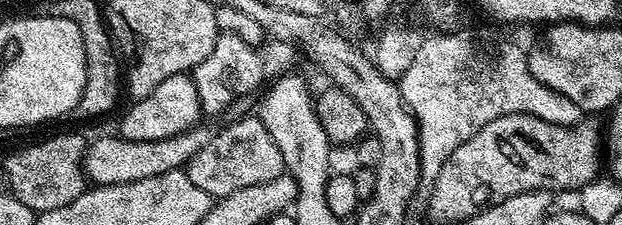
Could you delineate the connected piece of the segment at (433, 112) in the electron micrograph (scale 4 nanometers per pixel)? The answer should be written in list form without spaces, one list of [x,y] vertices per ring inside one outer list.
[[[441,31],[438,37],[426,36],[411,67],[399,82],[405,105],[417,120],[419,157],[422,182],[432,183],[443,163],[475,131],[483,131],[491,119],[503,115],[526,113],[535,119],[550,121],[553,125],[578,125],[583,114],[567,95],[559,95],[551,87],[543,87],[529,70],[526,50],[501,41],[498,45],[484,45],[469,37],[460,37],[457,31]]]

